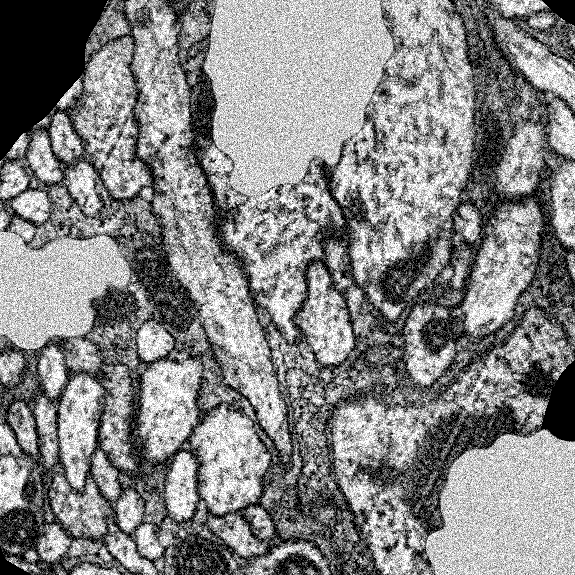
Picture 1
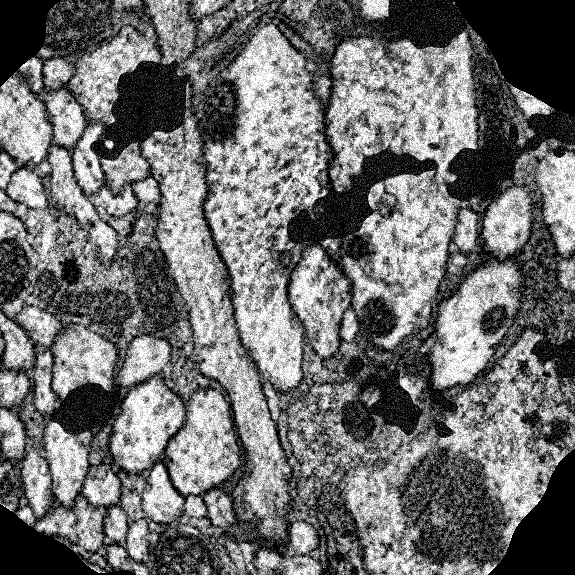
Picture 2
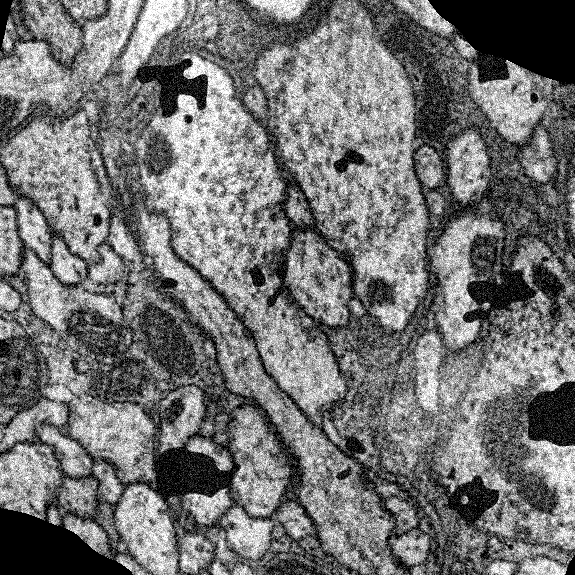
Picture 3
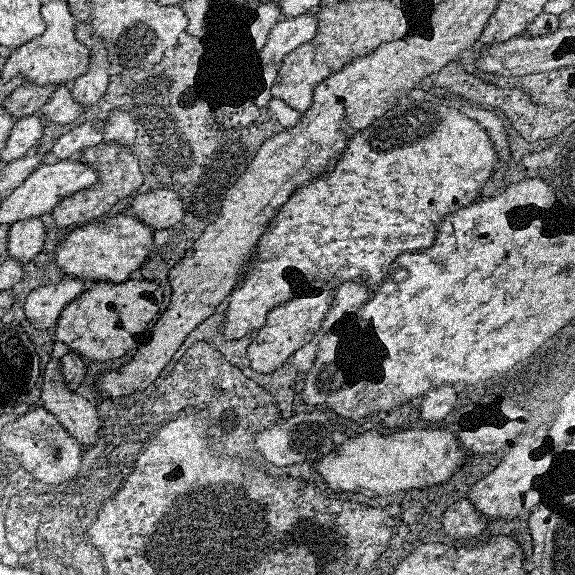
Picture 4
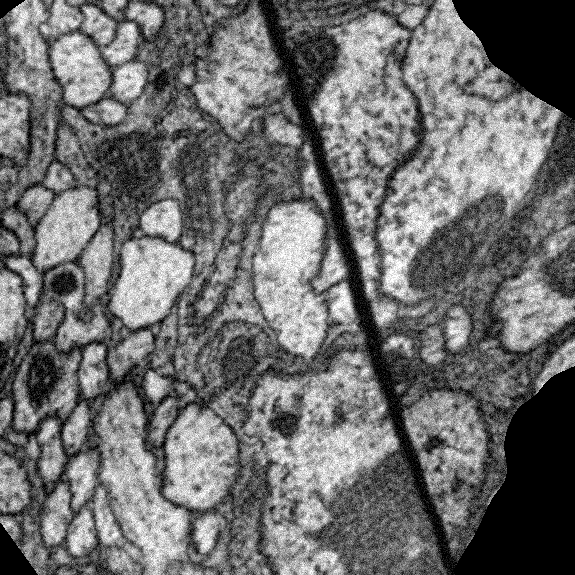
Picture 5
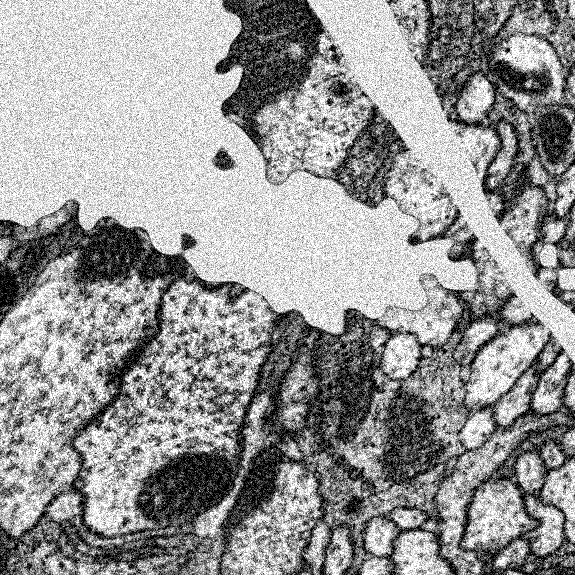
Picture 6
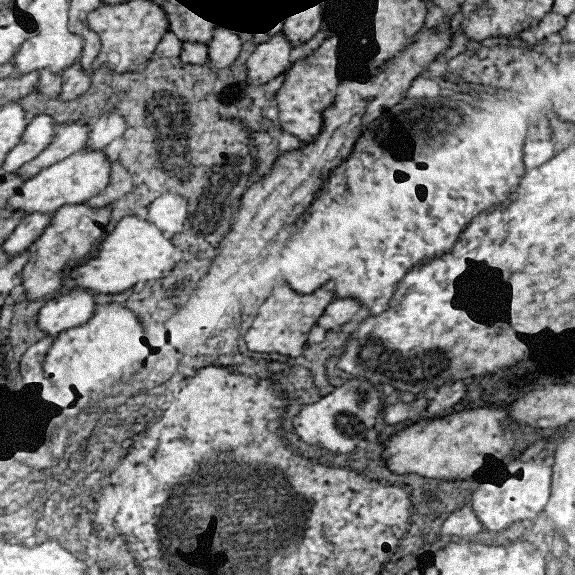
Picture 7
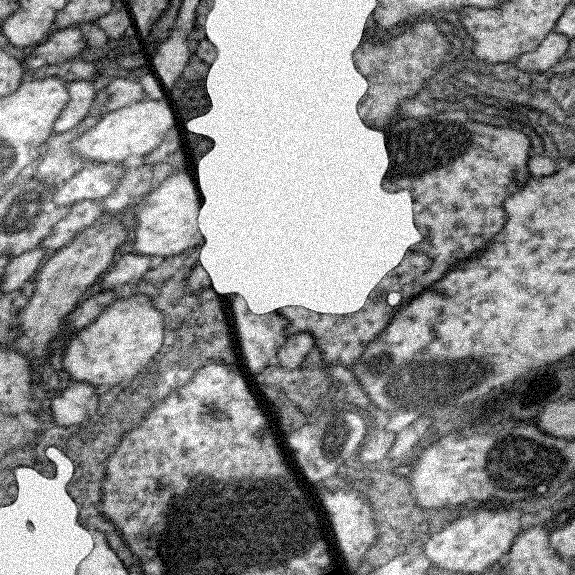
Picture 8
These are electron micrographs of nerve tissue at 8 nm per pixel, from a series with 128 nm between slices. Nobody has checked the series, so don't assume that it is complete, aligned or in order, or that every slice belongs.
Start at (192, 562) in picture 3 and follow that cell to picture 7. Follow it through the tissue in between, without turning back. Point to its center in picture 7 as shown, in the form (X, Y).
(34, 225)

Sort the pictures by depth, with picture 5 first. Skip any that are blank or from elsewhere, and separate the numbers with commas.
5, 8, 6, 7, 1, 4, 2, 3

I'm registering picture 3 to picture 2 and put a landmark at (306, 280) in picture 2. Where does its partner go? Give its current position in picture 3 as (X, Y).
(302, 274)

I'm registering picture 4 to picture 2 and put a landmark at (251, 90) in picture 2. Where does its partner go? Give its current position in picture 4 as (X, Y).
(426, 142)

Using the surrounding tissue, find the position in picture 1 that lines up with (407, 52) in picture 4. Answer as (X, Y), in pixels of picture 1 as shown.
(146, 65)

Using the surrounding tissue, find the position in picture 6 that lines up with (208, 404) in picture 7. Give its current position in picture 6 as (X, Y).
(312, 148)

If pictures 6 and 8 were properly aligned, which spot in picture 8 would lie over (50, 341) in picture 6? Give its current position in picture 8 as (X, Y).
(505, 322)

